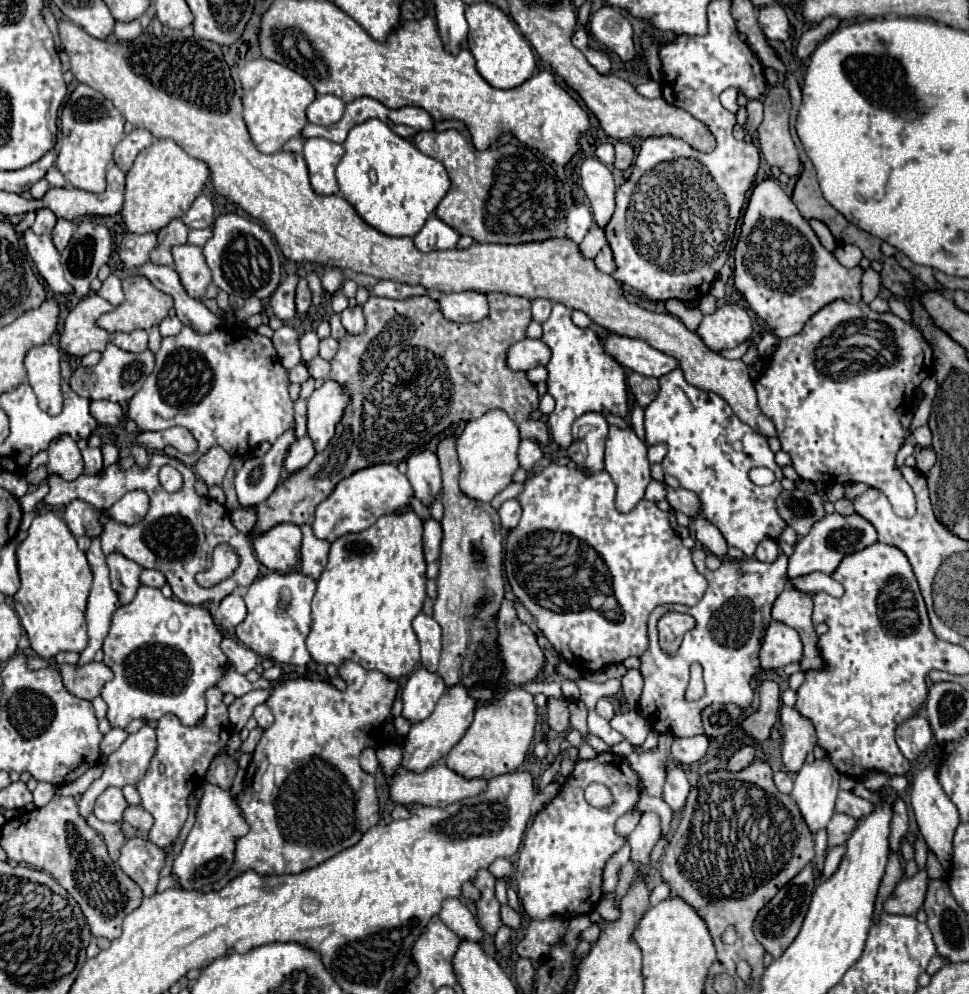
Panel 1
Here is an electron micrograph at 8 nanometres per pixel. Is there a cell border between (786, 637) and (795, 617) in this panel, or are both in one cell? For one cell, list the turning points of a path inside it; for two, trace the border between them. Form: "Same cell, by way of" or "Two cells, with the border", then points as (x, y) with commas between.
Two cells, with the border (773, 621), (783, 622), (783, 624), (794, 628), (799, 633), (804, 646), (803, 660), (799, 663)

